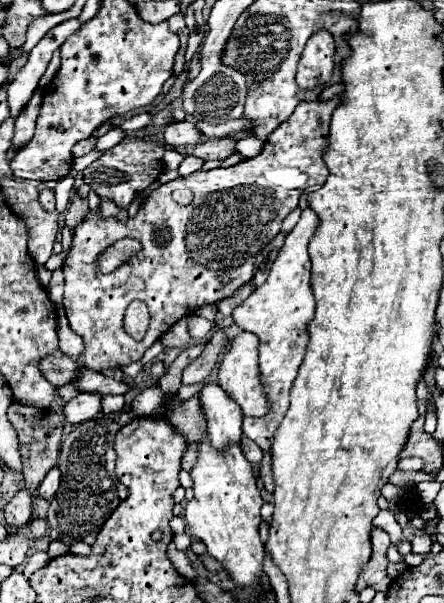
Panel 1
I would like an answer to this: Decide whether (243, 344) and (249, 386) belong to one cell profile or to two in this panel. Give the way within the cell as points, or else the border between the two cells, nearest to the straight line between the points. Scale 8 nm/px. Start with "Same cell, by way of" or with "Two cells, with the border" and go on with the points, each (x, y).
Same cell, by way of (239, 367)

